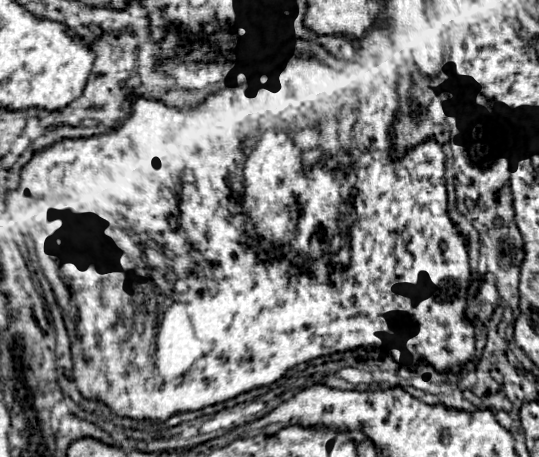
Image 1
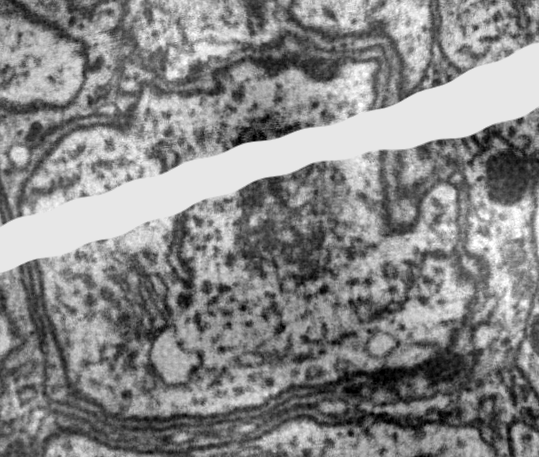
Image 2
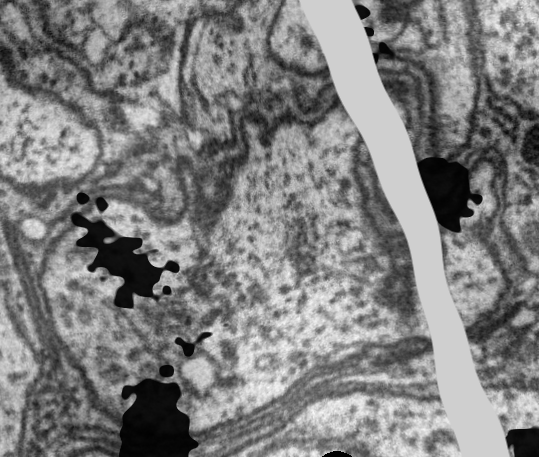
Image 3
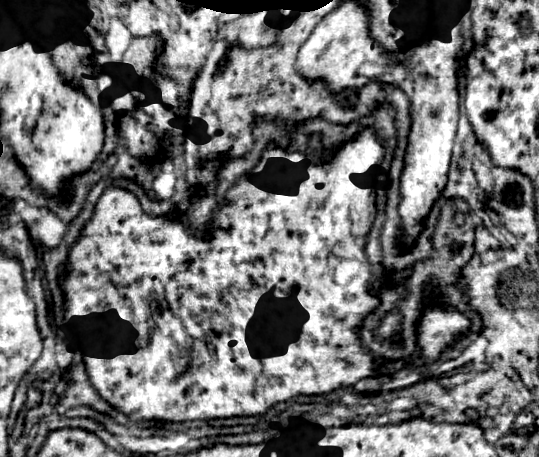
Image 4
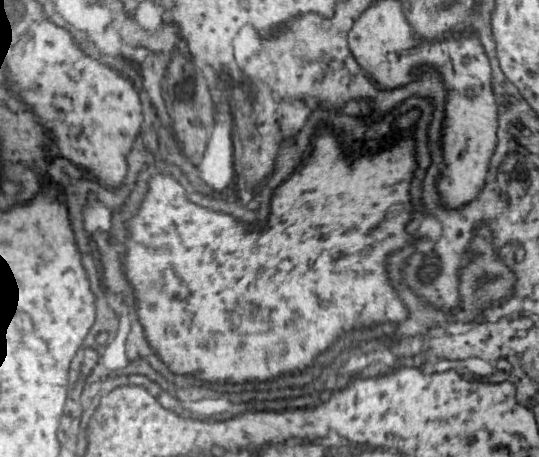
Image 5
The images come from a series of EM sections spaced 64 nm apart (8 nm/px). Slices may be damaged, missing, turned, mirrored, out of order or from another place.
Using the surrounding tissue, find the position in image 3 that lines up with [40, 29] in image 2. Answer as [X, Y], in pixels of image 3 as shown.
[53, 85]

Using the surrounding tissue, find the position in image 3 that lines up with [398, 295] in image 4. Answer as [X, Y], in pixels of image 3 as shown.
[399, 258]

